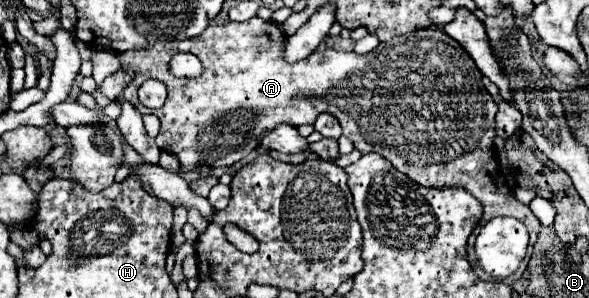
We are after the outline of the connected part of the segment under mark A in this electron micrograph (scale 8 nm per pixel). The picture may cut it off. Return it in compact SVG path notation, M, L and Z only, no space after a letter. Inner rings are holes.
M252 17L250 21L236 23L230 21L226 25L208 27L198 37L174 41L174 43L156 43L144 49L132 49L122 53L122 65L132 67L136 71L136 79L128 85L120 95L118 103L128 101L140 113L154 113L160 119L160 149L170 151L178 157L182 171L194 171L202 165L206 167L228 167L242 161L250 151L254 151L262 137L274 127L286 123L292 127L300 127L304 123L314 123L320 113L330 113L338 119L344 129L344 135L354 143L354 147L364 153L378 153L388 159L398 171L424 187L464 187L476 199L480 199L484 207L484 217L480 219L478 229L471 234L467 243L468 260L472 263L475 273L483 281L494 281L494 278L483 271L477 264L474 250L475 237L478 231L494 217L514 217L522 221L528 229L530 243L526 256L518 267L519 279L528 267L536 235L540 229L540 221L528 209L528 205L518 203L510 185L504 183L498 173L498 157L494 153L494 115L498 111L498 103L482 85L482 73L478 71L472 57L440 27L428 27L424 31L414 31L408 35L400 35L398 41L382 43L382 65L372 67L374 55L358 55L344 53L334 49L314 51L310 57L290 65L282 59L282 49L286 45L286 37L278 25L272 21L264 21L260 17ZM176 53L194 53L202 61L204 73L198 79L198 89L182 89L182 79L174 77L168 69L170 59ZM158 79L168 89L168 99L160 109L148 109L138 101L138 89L144 81ZM270 109L278 109L278 117L268 117Z

